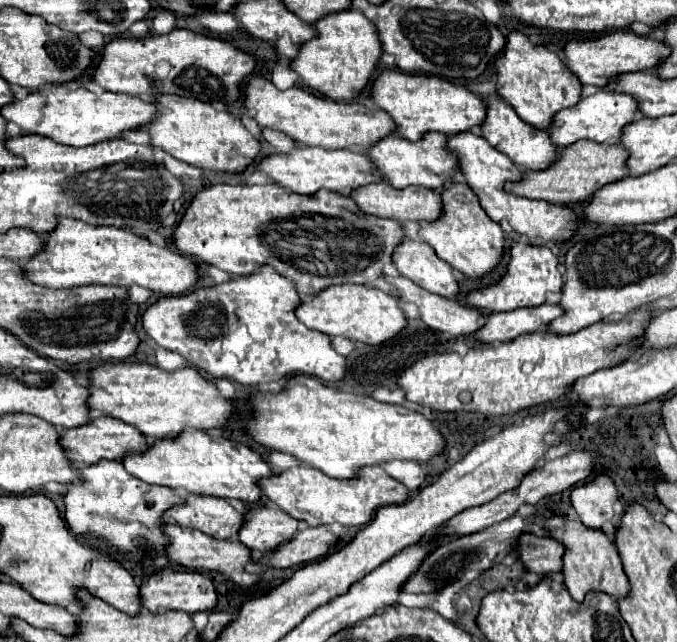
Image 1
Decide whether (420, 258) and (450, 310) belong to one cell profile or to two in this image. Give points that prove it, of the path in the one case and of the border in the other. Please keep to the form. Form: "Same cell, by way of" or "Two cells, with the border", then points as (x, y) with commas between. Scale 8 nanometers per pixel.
Two cells, with the border (411, 281), (416, 283), (418, 287), (426, 289), (426, 291), (431, 291), (432, 293), (442, 295), (442, 297), (446, 297), (446, 299), (458, 299)

